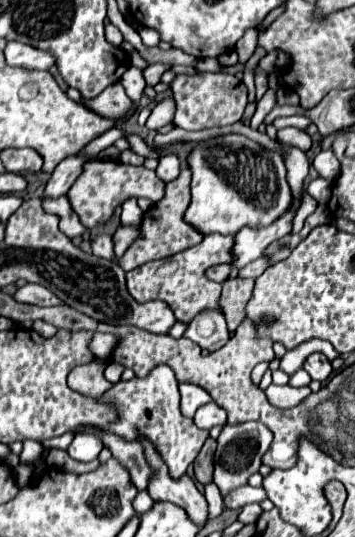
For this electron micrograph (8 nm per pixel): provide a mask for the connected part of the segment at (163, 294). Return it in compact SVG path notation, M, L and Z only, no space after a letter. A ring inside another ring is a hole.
M208 235L204 241L192 249L186 249L182 253L176 253L170 259L160 259L160 261L148 261L132 271L126 273L128 287L132 289L132 297L140 299L140 303L146 303L150 299L160 299L166 301L172 311L176 313L178 321L190 323L192 317L196 317L204 309L220 309L220 283L212 283L204 277L204 271L212 265L218 263L228 263L228 249L232 249L234 237L220 237L220 235ZM172 263L172 271L168 275L162 275L162 265Z

